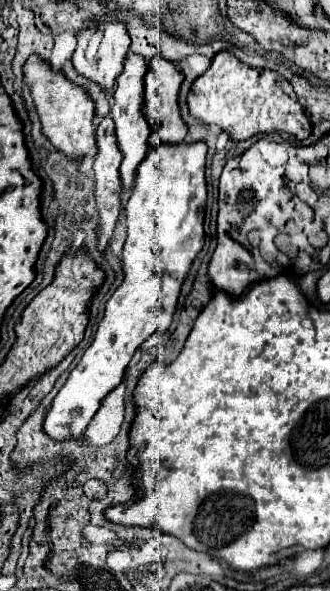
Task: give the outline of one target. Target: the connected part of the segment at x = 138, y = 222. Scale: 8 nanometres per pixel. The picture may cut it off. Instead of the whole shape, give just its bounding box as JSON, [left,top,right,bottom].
[45,141,207,441]

